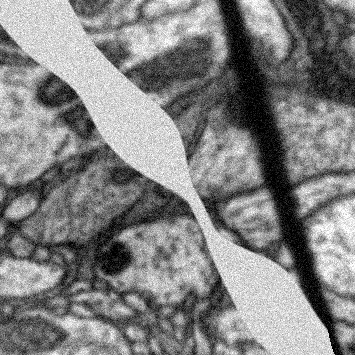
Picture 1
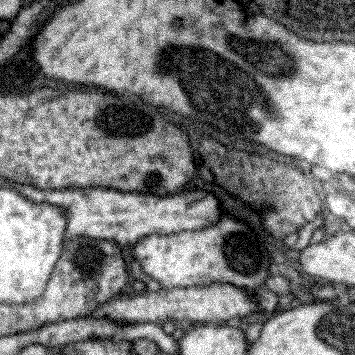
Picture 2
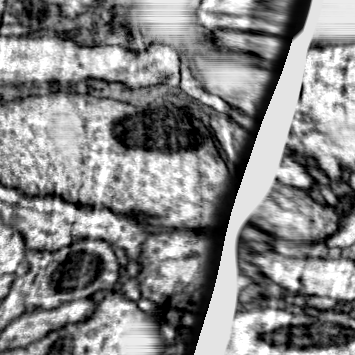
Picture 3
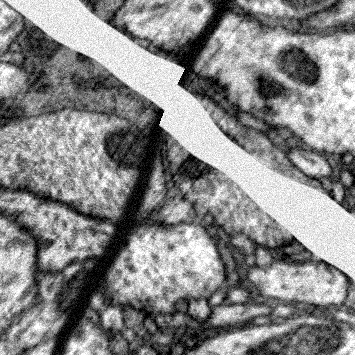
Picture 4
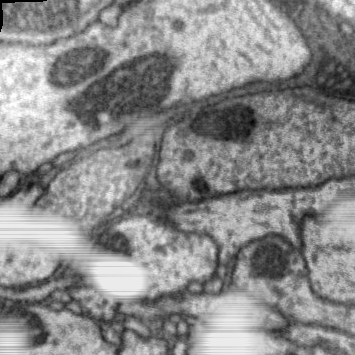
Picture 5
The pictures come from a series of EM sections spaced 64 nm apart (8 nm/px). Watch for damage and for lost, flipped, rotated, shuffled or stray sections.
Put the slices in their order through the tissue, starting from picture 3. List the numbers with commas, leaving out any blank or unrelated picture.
3, 4, 1, 5, 2

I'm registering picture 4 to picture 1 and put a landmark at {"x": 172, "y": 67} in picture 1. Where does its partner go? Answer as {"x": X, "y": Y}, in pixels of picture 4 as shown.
{"x": 222, "y": 61}

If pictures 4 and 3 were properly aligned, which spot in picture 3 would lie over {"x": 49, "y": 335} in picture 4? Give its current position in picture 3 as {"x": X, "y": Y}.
{"x": 49, "y": 305}

